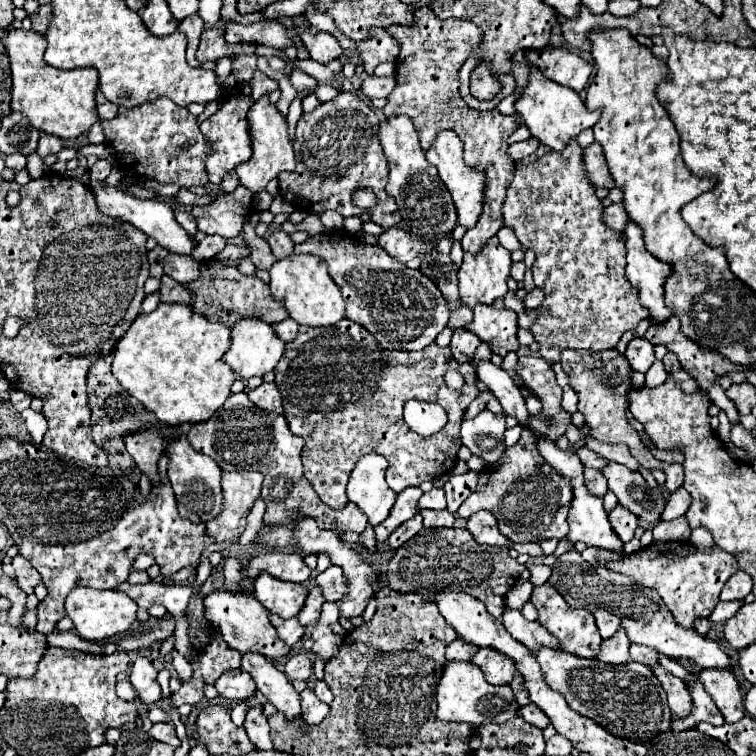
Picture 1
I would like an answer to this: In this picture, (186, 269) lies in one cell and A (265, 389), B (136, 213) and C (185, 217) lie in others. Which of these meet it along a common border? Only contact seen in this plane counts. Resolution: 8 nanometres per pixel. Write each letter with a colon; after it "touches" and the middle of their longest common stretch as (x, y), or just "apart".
A: apart
B: touches (180, 254)
C: apart

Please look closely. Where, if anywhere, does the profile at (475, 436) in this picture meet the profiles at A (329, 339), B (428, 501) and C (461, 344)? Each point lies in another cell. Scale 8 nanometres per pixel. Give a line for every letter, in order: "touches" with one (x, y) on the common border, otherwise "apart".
A: touches (460, 433)
B: apart
C: apart

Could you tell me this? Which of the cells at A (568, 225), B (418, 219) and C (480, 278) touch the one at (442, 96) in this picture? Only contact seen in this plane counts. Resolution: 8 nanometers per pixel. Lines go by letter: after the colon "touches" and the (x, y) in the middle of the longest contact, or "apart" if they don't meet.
A: touches (505, 194)
B: touches (413, 127)
C: touches (482, 247)

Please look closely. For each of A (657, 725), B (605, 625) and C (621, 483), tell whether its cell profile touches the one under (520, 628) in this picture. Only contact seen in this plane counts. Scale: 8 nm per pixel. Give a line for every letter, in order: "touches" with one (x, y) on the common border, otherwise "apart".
A: touches (547, 646)
B: apart
C: apart

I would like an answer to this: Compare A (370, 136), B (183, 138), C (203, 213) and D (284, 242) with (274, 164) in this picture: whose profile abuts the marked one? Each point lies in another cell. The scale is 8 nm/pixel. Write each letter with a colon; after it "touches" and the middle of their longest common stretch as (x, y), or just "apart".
A: touches (294, 160)
B: apart
C: touches (246, 189)
D: apart

